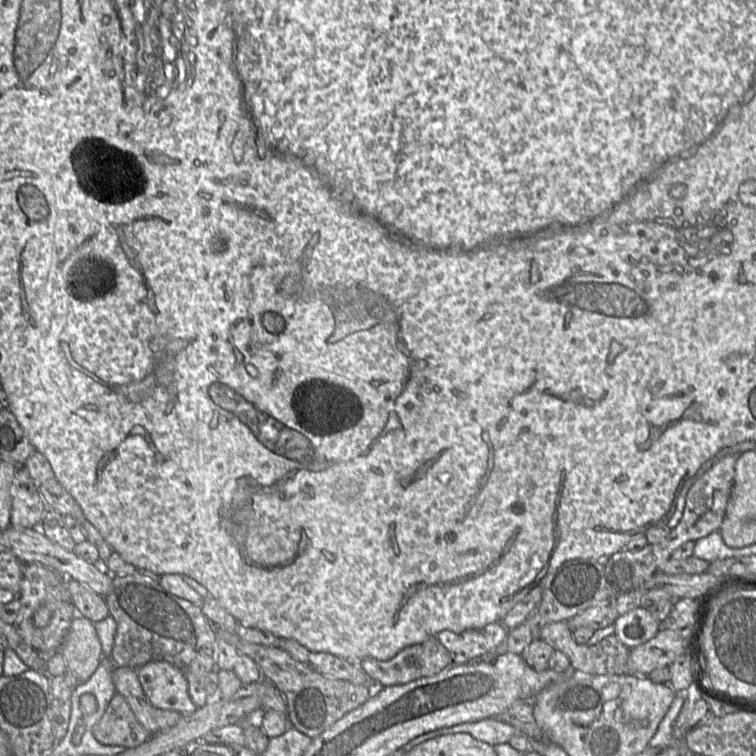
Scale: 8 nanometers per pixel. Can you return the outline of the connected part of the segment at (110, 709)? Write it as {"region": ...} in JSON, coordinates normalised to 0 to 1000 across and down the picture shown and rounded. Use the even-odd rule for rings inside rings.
{"region":[[[156,917],[149,921],[122,968],[132,984],[160,987],[165,991],[180,989],[198,975],[165,923]]]}

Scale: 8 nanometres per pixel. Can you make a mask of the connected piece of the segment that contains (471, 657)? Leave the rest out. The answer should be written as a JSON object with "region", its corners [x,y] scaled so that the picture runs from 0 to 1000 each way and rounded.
{"region":[[[649,824],[636,832],[622,832],[610,837],[587,833],[577,843],[594,862],[598,880],[611,880],[648,869],[671,840],[672,833],[664,824]]]}

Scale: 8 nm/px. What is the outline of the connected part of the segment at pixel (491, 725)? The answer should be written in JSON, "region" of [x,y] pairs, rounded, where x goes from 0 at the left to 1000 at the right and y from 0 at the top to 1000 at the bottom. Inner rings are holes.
{"region":[[[644,950],[631,955],[611,956],[558,971],[537,983],[530,991],[540,995],[565,979],[604,970],[620,971],[630,979],[651,987],[668,983],[668,976],[671,975],[668,974],[668,955],[657,950]]]}

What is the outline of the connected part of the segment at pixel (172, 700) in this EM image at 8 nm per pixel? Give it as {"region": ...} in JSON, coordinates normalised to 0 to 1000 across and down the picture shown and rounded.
{"region":[[[201,874],[180,886],[183,899],[197,930],[212,939],[250,946],[262,937],[249,917],[241,889],[220,874]]]}

